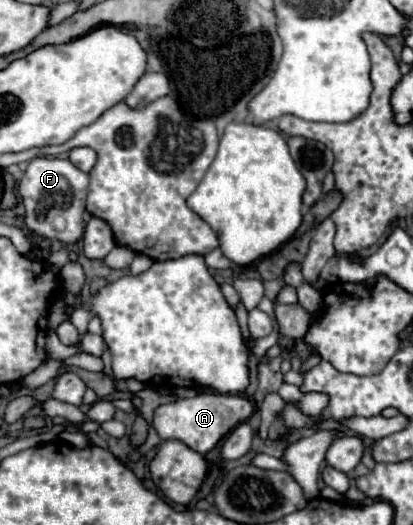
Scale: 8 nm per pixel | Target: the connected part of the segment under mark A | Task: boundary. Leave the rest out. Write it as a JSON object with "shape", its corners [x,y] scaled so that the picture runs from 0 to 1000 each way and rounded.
{"shape":[[[477,750],[467,758],[443,758],[433,766],[414,766],[400,773],[385,773],[370,792],[370,815],[395,838],[424,834],[448,846],[458,846],[467,857],[501,865],[516,857],[530,838],[540,838],[554,819],[564,819],[574,808],[593,804],[613,789],[617,773],[593,758],[574,750]]]}

